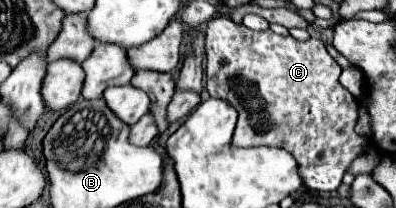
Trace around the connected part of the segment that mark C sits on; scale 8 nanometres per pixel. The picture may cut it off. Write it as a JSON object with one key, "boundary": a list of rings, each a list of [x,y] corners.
{"boundary":[[[214,16],[206,24],[206,88],[212,98],[222,98],[238,110],[234,144],[238,146],[276,146],[288,150],[300,168],[300,176],[310,190],[338,190],[342,176],[366,146],[364,136],[356,134],[358,100],[338,82],[342,68],[326,52],[318,38],[298,42],[272,30],[256,32],[232,22],[228,16]]]}

